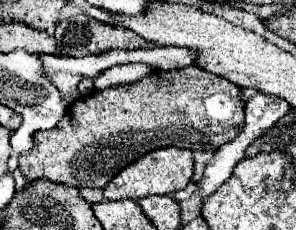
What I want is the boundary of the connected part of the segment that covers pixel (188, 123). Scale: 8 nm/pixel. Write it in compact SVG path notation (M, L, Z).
M190 65L190 67L184 67L184 69L172 69L172 71L152 71L148 77L142 77L140 81L134 81L134 83L128 83L128 85L116 85L116 87L110 87L110 89L104 89L104 91L96 91L96 93L90 93L82 99L78 99L68 111L66 111L66 117L60 121L60 125L56 125L54 129L46 129L46 131L40 131L36 133L34 137L34 147L30 151L26 151L22 157L20 157L20 171L22 175L28 179L28 181L36 181L36 179L50 179L50 181L56 181L56 183L64 183L64 185L70 185L70 187L106 187L106 183L116 175L120 173L126 165L130 165L132 161L136 161L138 157L154 151L154 149L160 149L160 147L182 147L182 149L190 149L190 151L208 151L208 153L214 153L216 149L220 149L220 145L224 143L230 143L238 133L240 129L244 127L244 99L242 99L242 89L238 85L234 85L232 81L224 79L224 77L218 77L218 75L212 75L204 69L200 69L198 65Z

